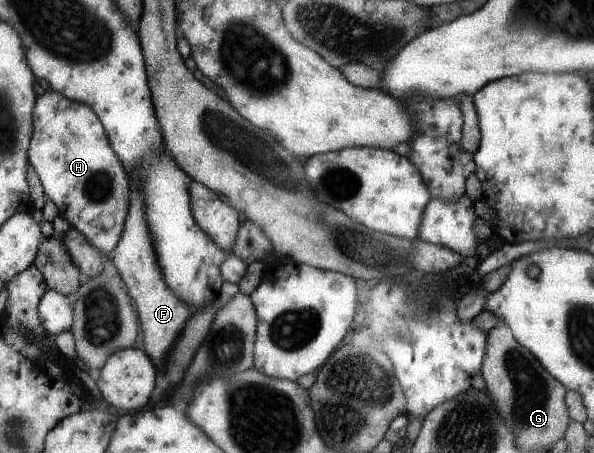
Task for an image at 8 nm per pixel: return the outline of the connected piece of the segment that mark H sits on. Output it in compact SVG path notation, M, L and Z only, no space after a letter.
M42 91L34 112L34 136L31 140L30 156L32 168L36 170L44 187L44 194L58 208L58 214L70 222L71 226L87 236L104 254L112 257L112 252L123 236L127 214L131 208L130 184L110 148L106 132L98 116L84 103L78 104L59 92Z

